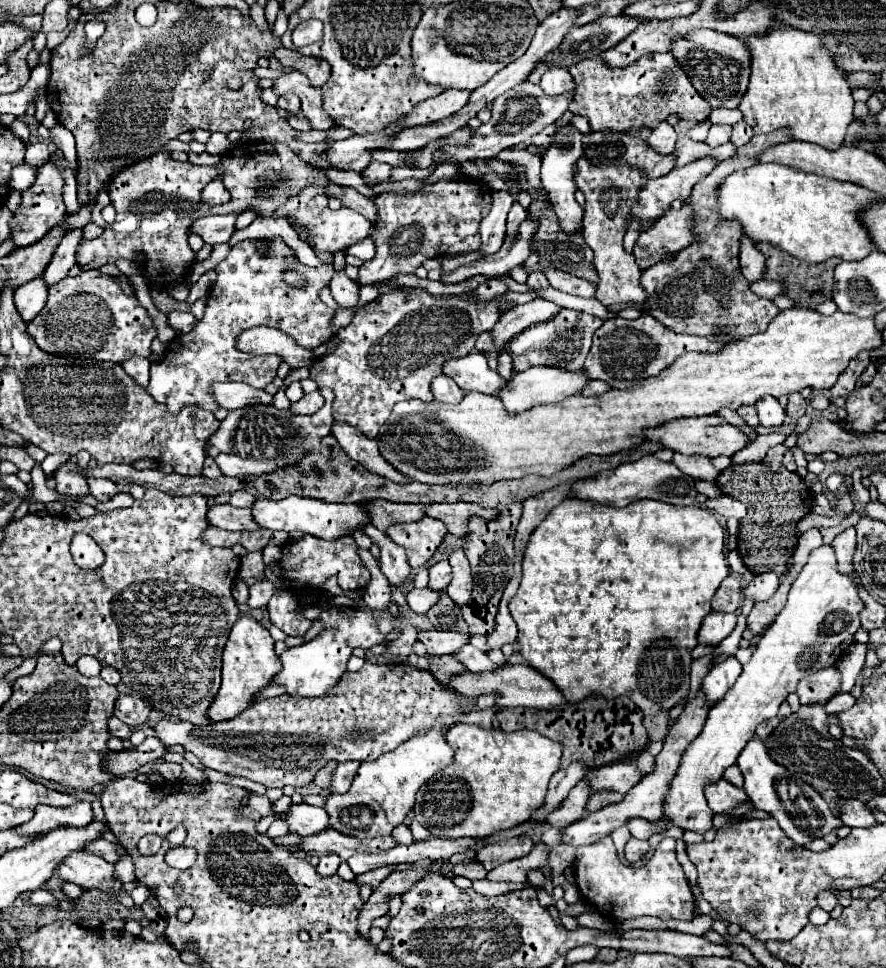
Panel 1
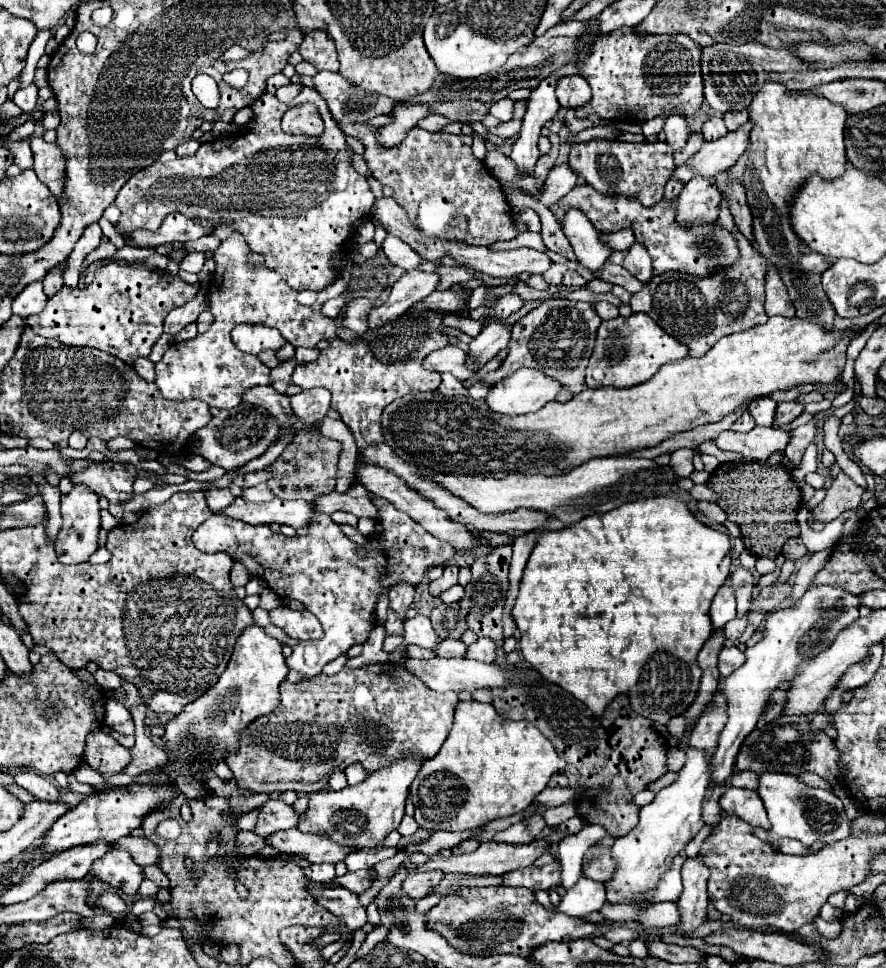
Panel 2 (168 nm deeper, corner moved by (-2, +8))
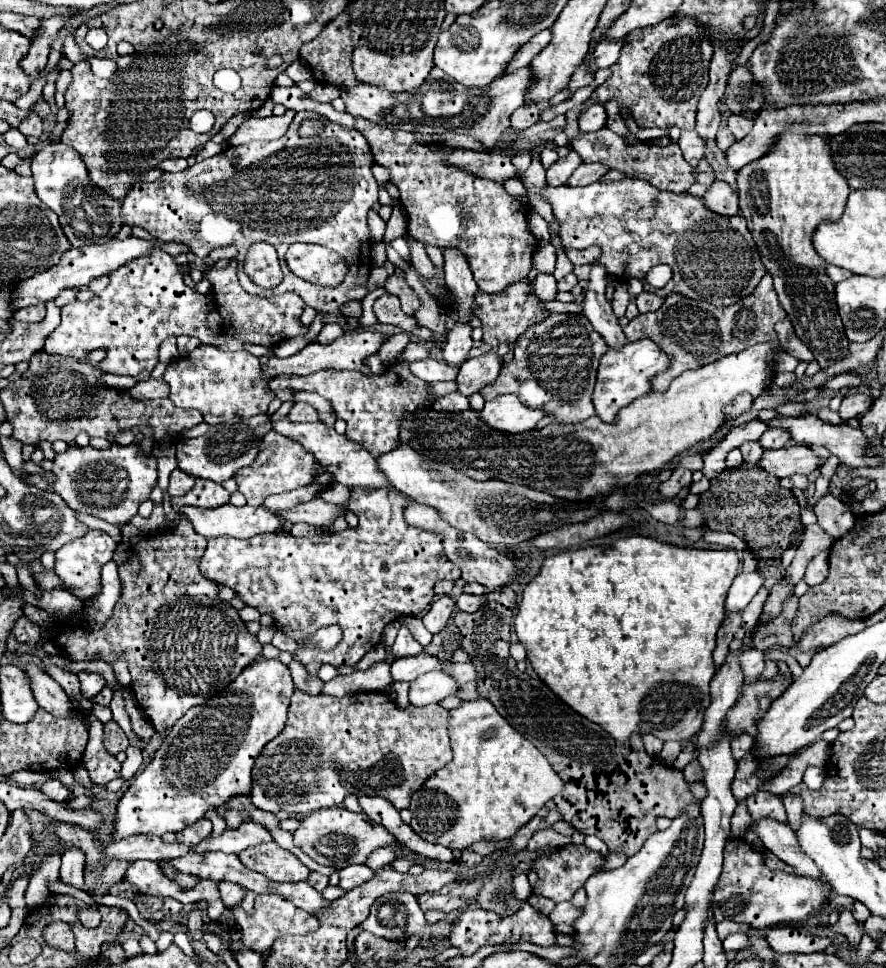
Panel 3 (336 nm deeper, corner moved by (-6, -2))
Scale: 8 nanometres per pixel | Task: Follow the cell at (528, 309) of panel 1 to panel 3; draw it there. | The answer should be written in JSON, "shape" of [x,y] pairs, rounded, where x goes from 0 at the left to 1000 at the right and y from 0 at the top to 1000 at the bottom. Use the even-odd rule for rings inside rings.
{"shape":[[[553,362],[546,364],[537,370],[528,370],[521,378],[519,378],[519,386],[517,386],[517,405],[521,405],[524,409],[533,409],[537,405],[542,405],[546,399],[555,397],[567,380],[567,370]]]}

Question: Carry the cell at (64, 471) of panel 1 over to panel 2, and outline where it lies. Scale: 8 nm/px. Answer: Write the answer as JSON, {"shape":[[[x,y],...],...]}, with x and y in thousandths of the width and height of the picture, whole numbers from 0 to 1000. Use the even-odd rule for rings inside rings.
{"shape":[[[84,502],[79,510],[70,512],[70,545],[61,560],[65,579],[70,583],[90,583],[97,581],[111,568],[111,550],[113,550],[113,521],[111,512],[104,510],[97,502]]]}

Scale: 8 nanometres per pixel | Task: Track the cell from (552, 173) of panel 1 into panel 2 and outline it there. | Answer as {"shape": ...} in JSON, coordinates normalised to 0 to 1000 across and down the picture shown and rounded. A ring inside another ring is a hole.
{"shape":[[[641,217],[634,238],[648,256],[650,269],[666,281],[673,281],[691,262],[686,254],[679,254],[679,250],[675,250],[673,236],[655,217]]]}

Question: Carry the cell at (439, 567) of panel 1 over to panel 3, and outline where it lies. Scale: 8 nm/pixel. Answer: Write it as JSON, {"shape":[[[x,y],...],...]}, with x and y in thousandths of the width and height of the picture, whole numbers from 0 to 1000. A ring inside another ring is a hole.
{"shape":[[[497,616],[494,620],[488,622],[483,634],[476,636],[476,643],[488,655],[492,655],[503,647],[510,630],[512,630],[512,618],[510,616]]]}

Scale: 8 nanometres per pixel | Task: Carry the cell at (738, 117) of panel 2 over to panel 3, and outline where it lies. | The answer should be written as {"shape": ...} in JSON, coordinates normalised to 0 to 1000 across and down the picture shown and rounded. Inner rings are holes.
{"shape":[[[826,118],[826,120],[822,122],[822,132],[824,132],[824,136],[826,136],[831,143],[842,140],[842,138],[847,136],[847,132],[849,132],[849,124],[842,122],[842,120],[837,120],[837,118]]]}

